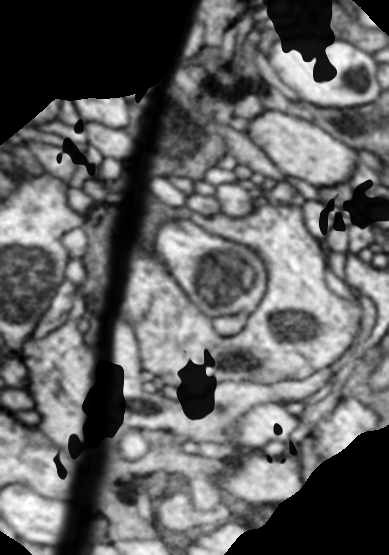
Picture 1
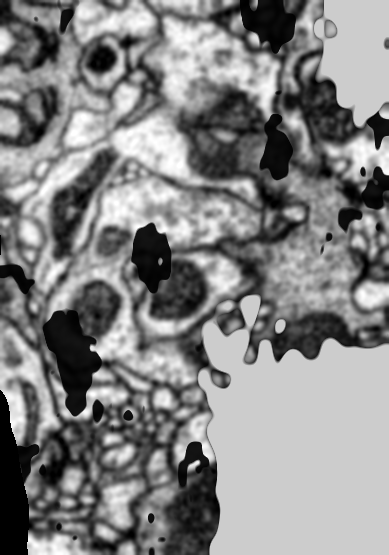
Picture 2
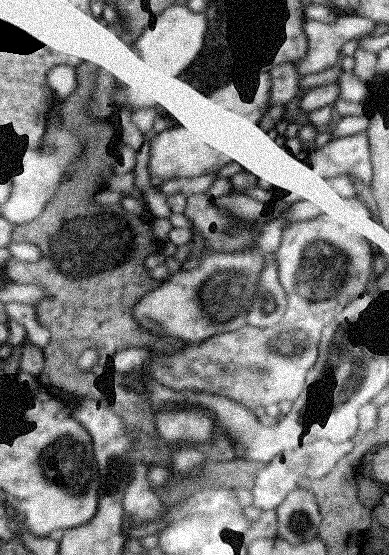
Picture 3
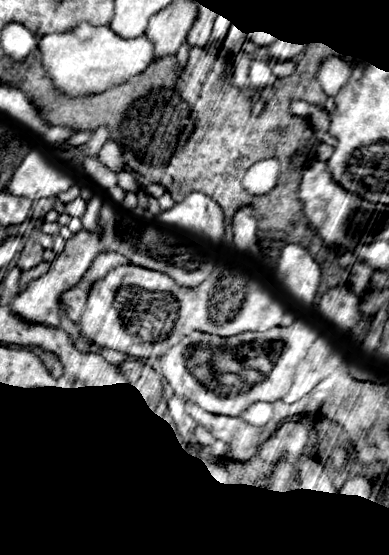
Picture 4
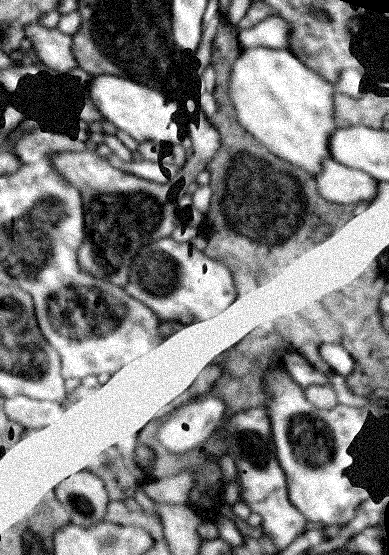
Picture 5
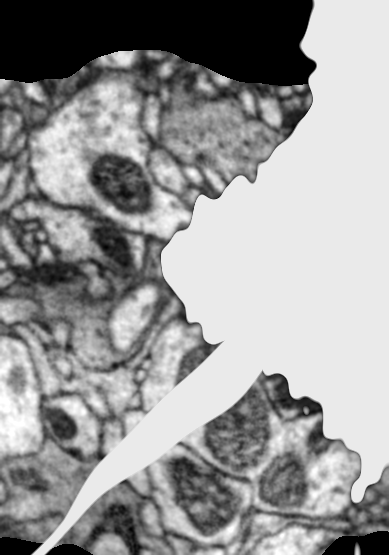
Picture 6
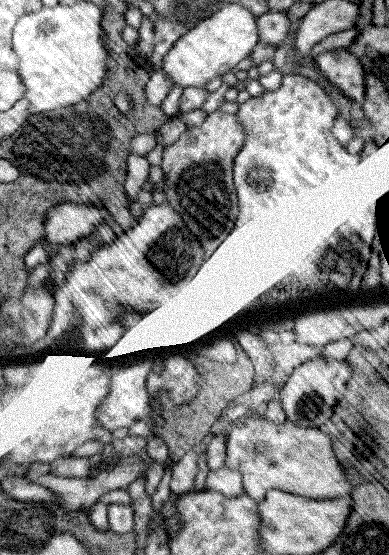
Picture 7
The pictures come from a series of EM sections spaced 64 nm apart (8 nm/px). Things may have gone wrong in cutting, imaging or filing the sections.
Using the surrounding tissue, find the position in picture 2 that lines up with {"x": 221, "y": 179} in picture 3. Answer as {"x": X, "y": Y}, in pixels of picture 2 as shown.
{"x": 187, "y": 405}

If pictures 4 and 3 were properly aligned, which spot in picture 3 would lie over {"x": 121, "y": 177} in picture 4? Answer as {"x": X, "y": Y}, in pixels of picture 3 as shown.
{"x": 159, "y": 222}

